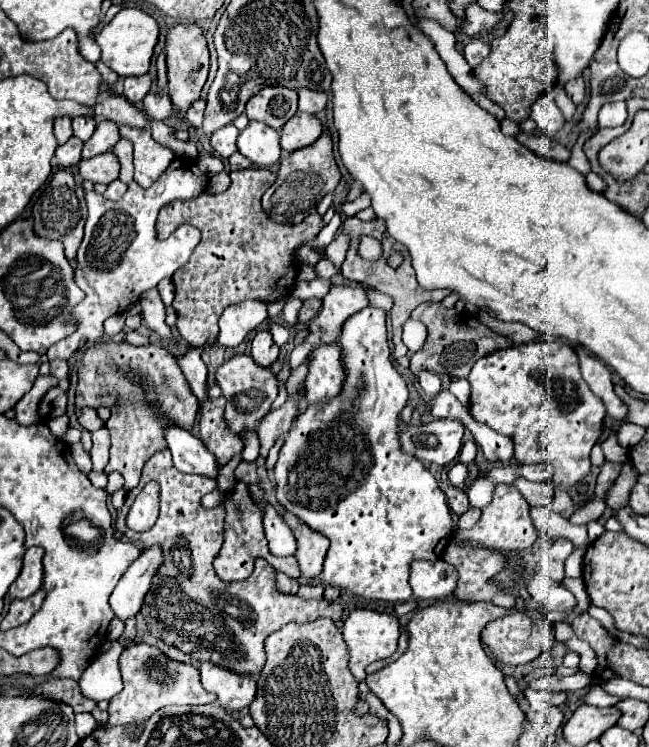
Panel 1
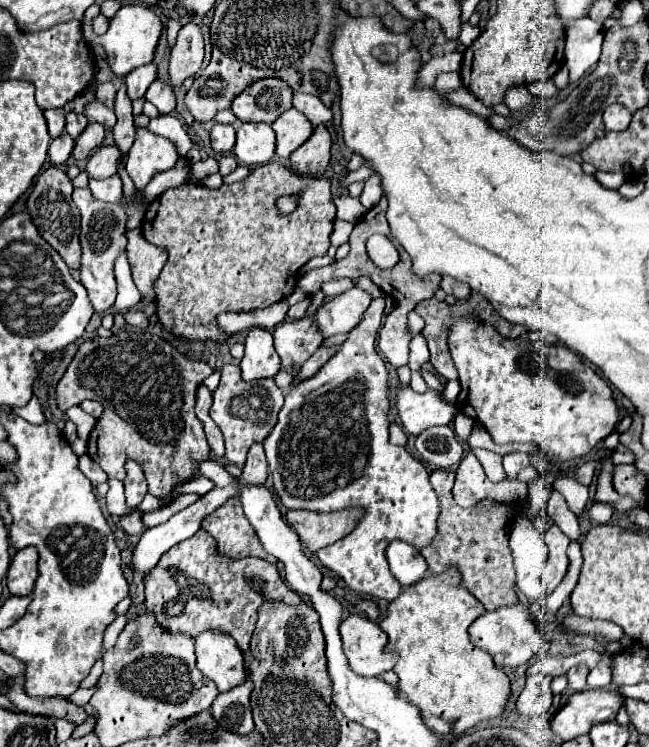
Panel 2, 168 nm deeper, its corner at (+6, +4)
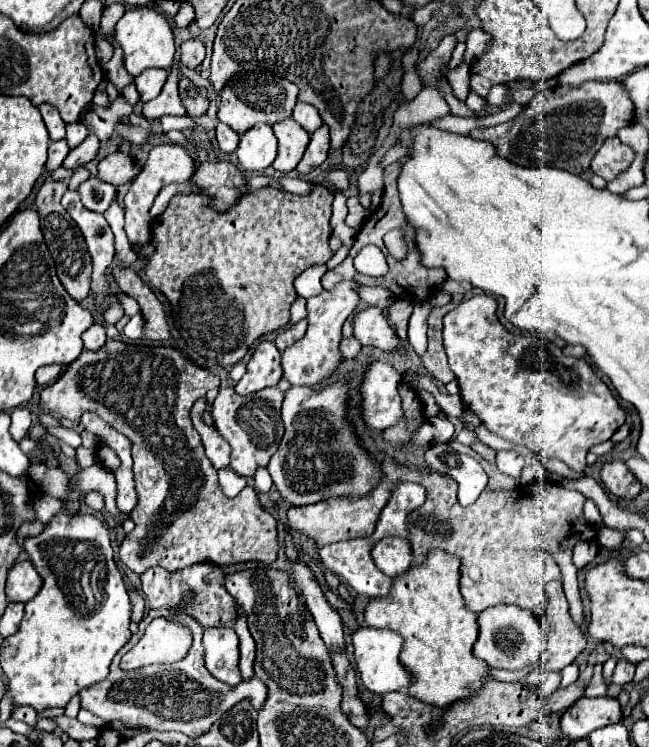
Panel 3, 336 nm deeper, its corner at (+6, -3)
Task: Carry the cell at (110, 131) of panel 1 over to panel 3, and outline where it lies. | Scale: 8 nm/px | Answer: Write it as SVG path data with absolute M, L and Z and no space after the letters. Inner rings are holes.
M90 134L90 136L84 140L84 144L80 144L80 146L74 148L74 150L70 150L70 154L66 156L66 160L64 160L62 166L68 168L68 170L76 170L76 168L88 164L88 162L96 156L98 148L100 148L100 140L96 138L96 134Z

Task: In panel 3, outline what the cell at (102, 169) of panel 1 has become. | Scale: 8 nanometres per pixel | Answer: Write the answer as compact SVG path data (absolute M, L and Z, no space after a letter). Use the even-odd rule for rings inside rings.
M114 152L108 154L100 164L98 164L98 178L104 182L110 182L112 186L122 186L132 182L140 174L140 164L134 162L130 154L124 152Z

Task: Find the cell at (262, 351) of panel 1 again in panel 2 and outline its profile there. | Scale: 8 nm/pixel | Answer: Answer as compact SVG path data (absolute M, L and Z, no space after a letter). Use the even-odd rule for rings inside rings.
M250 329L246 337L246 351L240 361L242 379L262 379L274 377L280 371L280 357L274 351L272 335L266 329Z

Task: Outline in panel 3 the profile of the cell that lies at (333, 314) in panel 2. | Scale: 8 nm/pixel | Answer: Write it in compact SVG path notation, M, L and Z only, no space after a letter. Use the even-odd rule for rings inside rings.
M376 306L362 310L356 316L354 336L364 346L376 346L376 348L386 350L386 352L398 352L400 350L400 340L398 340L394 328L388 324L386 316Z

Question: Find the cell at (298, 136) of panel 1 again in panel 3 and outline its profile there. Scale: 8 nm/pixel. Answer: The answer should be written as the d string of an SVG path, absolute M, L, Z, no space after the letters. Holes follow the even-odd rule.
M286 118L278 124L274 124L272 128L274 128L274 136L278 138L278 156L272 164L272 168L288 174L298 166L308 142L310 142L310 134L294 118Z

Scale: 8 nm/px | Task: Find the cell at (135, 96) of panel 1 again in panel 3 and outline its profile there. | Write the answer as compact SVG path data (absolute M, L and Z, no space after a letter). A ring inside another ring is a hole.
M150 68L150 70L144 70L140 76L136 76L134 82L136 82L136 88L138 88L140 100L142 102L152 100L162 90L166 76L168 76L168 72L162 70L162 68Z

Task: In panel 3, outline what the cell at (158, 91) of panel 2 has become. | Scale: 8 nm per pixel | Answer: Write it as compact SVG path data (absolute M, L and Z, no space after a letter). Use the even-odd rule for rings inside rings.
M170 72L168 74L168 80L162 88L162 92L144 104L144 118L148 120L158 120L166 114L172 114L172 116L186 116L186 108L182 106L180 102L180 96L178 96L178 72Z

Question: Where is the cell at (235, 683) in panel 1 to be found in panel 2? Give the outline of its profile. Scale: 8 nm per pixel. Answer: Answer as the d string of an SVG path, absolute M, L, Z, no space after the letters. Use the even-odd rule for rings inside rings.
M206 631L196 637L196 667L212 679L220 693L246 681L244 655L230 635Z

